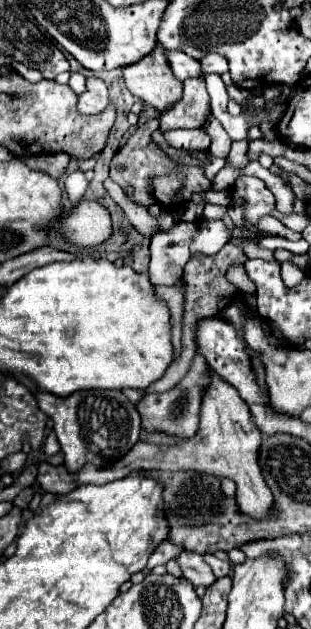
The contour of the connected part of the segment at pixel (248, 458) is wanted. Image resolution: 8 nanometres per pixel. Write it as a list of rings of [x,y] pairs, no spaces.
[[[211,373],[211,385],[203,395],[203,407],[201,407],[201,423],[199,431],[189,441],[179,441],[175,445],[155,445],[155,443],[143,443],[139,441],[127,455],[123,455],[117,463],[113,463],[107,469],[99,469],[95,465],[83,465],[77,473],[69,473],[65,465],[51,465],[51,463],[39,463],[37,467],[37,483],[43,491],[53,495],[63,495],[73,489],[73,485],[83,483],[95,483],[103,485],[107,481],[125,477],[133,471],[143,469],[163,469],[163,471],[197,471],[205,475],[215,475],[219,479],[231,479],[235,481],[235,501],[243,515],[251,519],[267,519],[269,513],[275,507],[275,499],[271,489],[267,487],[261,467],[257,461],[259,447],[261,447],[261,431],[253,423],[251,411],[247,403],[237,395],[235,387],[229,387],[219,375]]]

